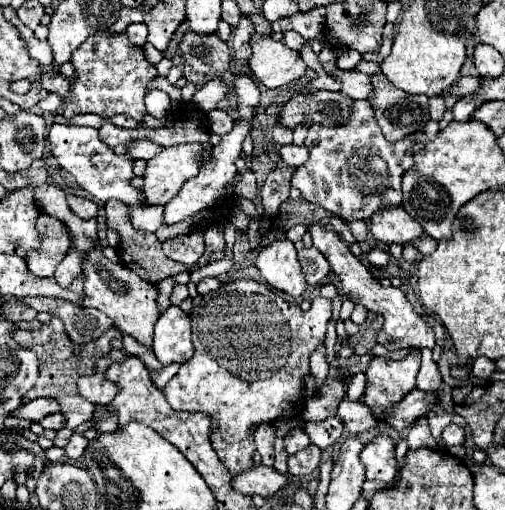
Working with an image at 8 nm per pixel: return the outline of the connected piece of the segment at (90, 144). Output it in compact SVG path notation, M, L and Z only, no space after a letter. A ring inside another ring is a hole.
M53 124L49 130L49 144L51 144L51 154L55 156L57 164L71 172L79 186L87 190L95 200L107 202L111 198L117 198L129 206L143 208L141 192L135 190L129 180L133 178L133 160L127 154L115 154L109 146L105 146L99 140L99 134L95 128L87 126L71 126L71 124Z

